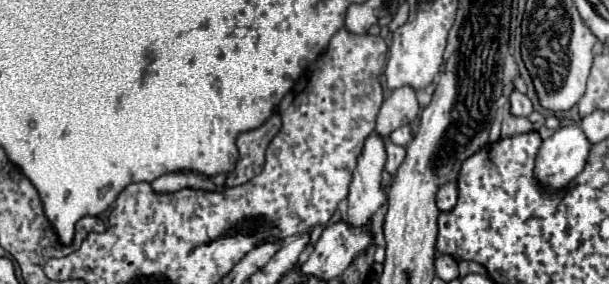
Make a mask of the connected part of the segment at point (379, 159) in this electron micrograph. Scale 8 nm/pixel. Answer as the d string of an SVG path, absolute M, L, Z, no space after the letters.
M372 133L364 143L364 151L358 159L358 167L350 183L348 217L346 217L346 223L350 227L370 225L374 213L386 203L386 193L380 187L380 175L384 163L386 163L384 139Z

